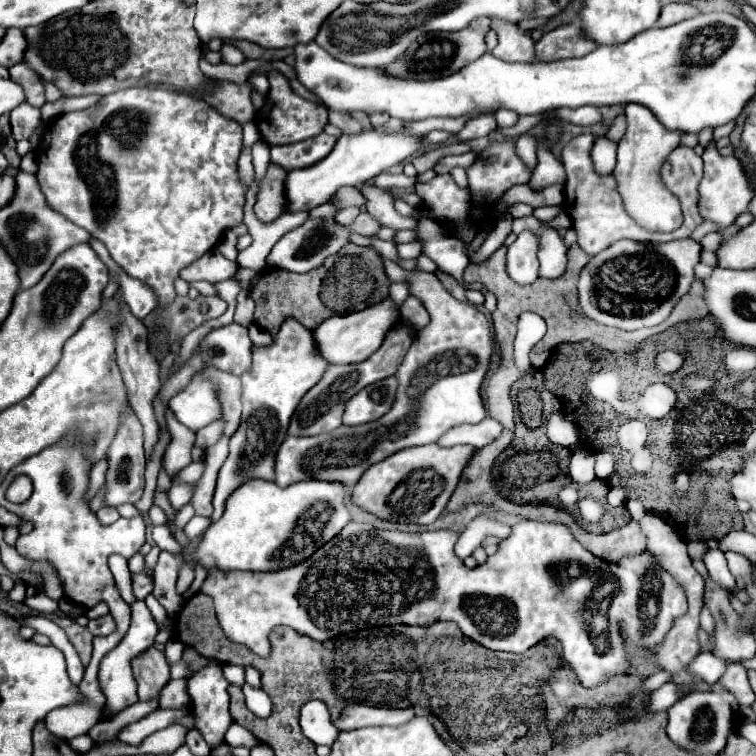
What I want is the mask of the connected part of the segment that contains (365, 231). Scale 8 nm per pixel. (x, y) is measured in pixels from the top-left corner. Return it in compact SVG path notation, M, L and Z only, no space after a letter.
M360 212L360 216L348 226L338 224L336 220L324 220L324 218L306 220L302 226L290 230L276 242L276 246L268 254L268 266L290 270L290 272L310 272L310 270L322 266L322 262L330 254L336 254L338 250L342 250L342 246L346 246L350 242L350 234L374 236L376 232L378 232L378 222L368 212Z

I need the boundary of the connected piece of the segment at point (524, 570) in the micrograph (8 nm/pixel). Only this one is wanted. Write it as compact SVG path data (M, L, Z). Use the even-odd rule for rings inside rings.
M520 520L512 526L508 538L504 538L494 556L488 562L466 568L464 562L452 550L452 538L458 538L454 530L430 530L430 532L392 532L380 530L370 524L348 522L342 532L320 546L316 554L300 562L300 566L288 566L286 570L268 572L222 572L210 568L200 592L210 594L216 604L216 616L224 634L240 644L246 644L254 654L266 658L270 654L268 634L274 626L290 626L300 634L314 640L328 640L336 632L350 632L366 628L368 624L434 624L438 620L454 620L462 626L462 632L490 650L502 652L526 652L548 634L556 636L564 644L564 658L578 674L584 686L596 686L606 676L624 674L632 660L632 650L650 650L662 642L664 634L674 624L676 616L686 614L688 602L682 584L664 570L660 558L648 550L626 556L618 562L606 562L592 556L570 532L568 526L558 522ZM570 568L576 568L576 576ZM604 592L614 592L606 620L596 602L604 602Z

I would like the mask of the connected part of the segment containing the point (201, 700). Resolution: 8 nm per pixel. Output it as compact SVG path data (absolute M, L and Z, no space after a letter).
M212 660L208 666L204 666L202 670L198 670L190 680L188 680L188 694L192 698L190 702L190 710L194 712L196 716L196 728L202 732L202 736L206 738L206 742L210 746L216 746L220 742L224 742L224 734L232 722L232 716L230 716L230 710L228 710L228 702L230 702L230 696L228 696L228 680L224 678L222 674L222 666Z

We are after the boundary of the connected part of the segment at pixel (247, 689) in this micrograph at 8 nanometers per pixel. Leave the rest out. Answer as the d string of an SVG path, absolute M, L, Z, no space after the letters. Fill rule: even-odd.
M248 682L242 686L242 692L246 696L246 706L256 714L256 716L268 716L272 710L270 696L262 688L254 688Z

